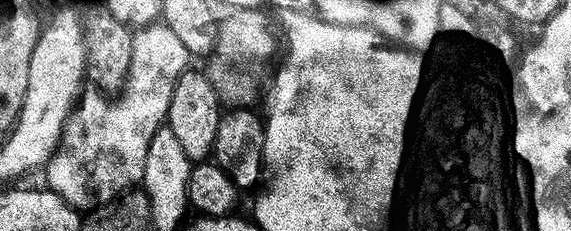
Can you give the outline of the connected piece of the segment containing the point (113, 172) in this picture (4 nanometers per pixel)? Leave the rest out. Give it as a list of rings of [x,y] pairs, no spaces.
[[[168,23],[143,26],[133,36],[132,42],[134,55],[130,59],[128,82],[115,99],[109,99],[99,91],[85,92],[81,96],[80,104],[72,111],[72,118],[64,125],[59,149],[46,166],[47,188],[81,211],[95,211],[101,205],[111,205],[116,198],[135,190],[143,182],[146,155],[150,155],[150,143],[167,122],[170,99],[174,99],[174,87],[190,69],[190,56],[186,46]]]

